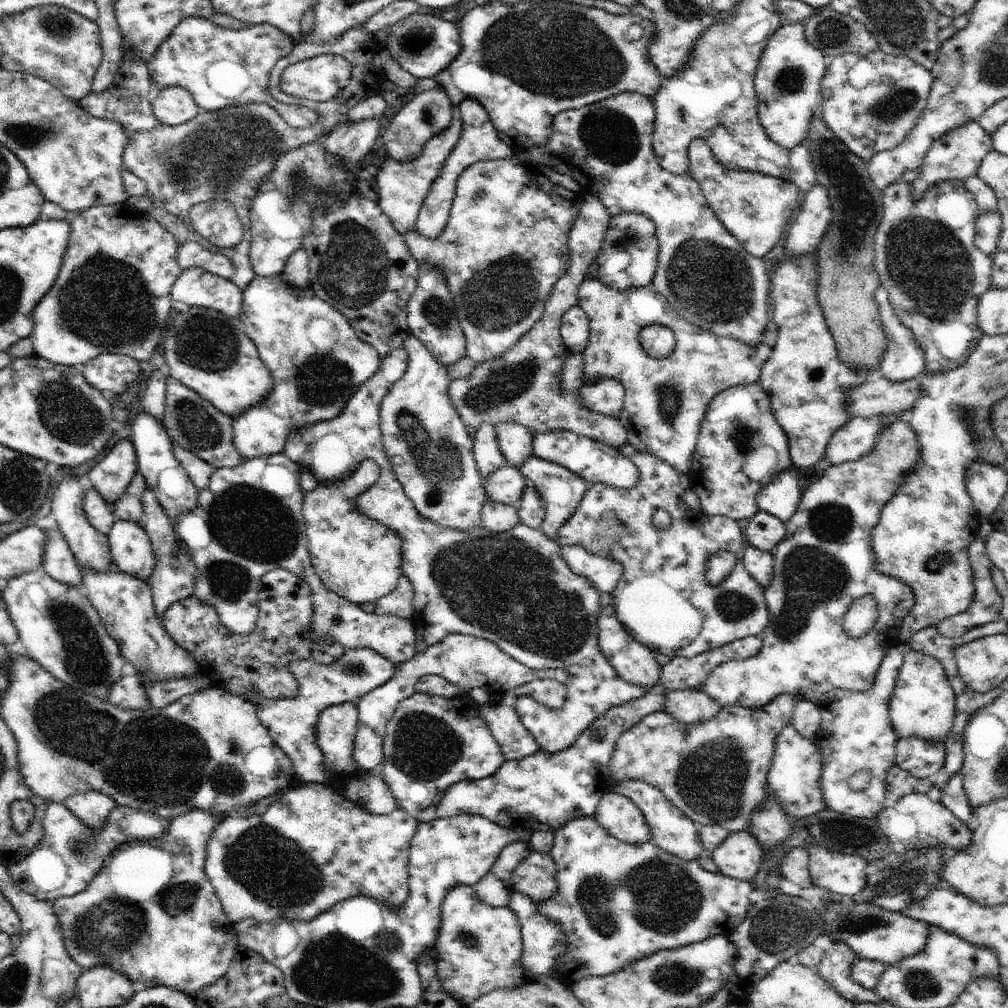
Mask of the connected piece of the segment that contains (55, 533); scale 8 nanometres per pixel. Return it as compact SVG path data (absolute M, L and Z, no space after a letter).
M46 529L46 550L44 550L43 569L58 582L68 584L72 588L82 589L82 572L76 564L76 558L66 544L60 529Z

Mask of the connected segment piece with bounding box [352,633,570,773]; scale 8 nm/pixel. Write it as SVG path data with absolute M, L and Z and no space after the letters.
M460 633L449 634L440 642L426 648L424 652L415 653L410 660L398 667L394 676L386 684L379 686L376 690L372 690L356 701L358 726L352 758L354 758L360 773L377 769L383 761L386 725L392 718L398 704L415 693L415 684L424 675L441 676L450 684L460 686L465 693L469 693L474 688L483 688L489 693L502 694L524 686L532 680L552 679L566 685L570 678L570 674L562 669L531 669L508 656L491 640Z

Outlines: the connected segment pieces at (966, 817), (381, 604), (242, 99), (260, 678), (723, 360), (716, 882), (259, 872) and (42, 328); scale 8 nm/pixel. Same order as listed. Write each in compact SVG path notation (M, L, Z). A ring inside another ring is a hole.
M954 774L949 781L939 790L940 802L954 814L960 822L964 822L970 830L978 826L978 820L970 808L970 803L963 787L962 774Z
M401 574L398 586L388 596L380 598L375 603L374 613L376 614L391 614L406 620L414 618L413 588L404 574Z
M188 17L156 50L147 69L155 88L161 91L170 86L182 86L192 94L198 108L206 110L205 112L216 112L230 106L244 106L254 102L266 103L290 126L303 129L314 126L320 120L320 114L305 106L282 103L268 91L268 81L274 64L288 56L295 44L295 40L270 24L232 30L207 18Z
M276 569L264 574L260 584L259 619L256 630L248 636L228 630L218 619L214 606L193 595L167 608L161 617L162 626L198 662L200 675L208 678L212 687L222 687L244 701L252 692L267 696L268 700L296 698L300 686L286 666L294 660L312 660L328 666L344 656L345 648L338 642L330 642L328 635L316 642L310 634L310 586L298 575Z
M594 271L580 285L578 305L584 309L590 323L590 342L582 352L585 383L590 384L600 378L618 380L625 388L624 408L620 412L619 421L628 432L628 443L636 450L654 454L680 474L687 474L698 444L700 425L710 402L730 387L758 382L765 362L756 355L756 347L746 346L738 338L714 336L690 324L676 314L676 310L662 294L656 294L647 287L612 290L597 279ZM650 325L664 325L674 331L675 347L666 358L652 358L640 344L640 330Z
M593 815L567 822L554 832L554 836L549 853L558 868L558 894L548 902L537 904L536 910L550 922L558 922L566 934L568 948L558 958L553 977L567 986L568 990L571 990L574 982L586 976L600 978L614 974L662 950L677 949L718 935L728 937L751 909L748 895L753 888L748 881L711 873L696 860L684 862L650 841L642 844L621 842L610 836Z
M306 783L280 795L276 802L272 802L268 806L268 810L264 814L252 814L250 816L230 814L224 817L214 828L214 832L212 832L209 842L206 844L206 878L214 886L214 890L216 890L216 894L220 899L222 910L224 910L224 914L226 914L230 924L233 925L246 920L246 918L254 918L256 922L270 922L274 918L284 918L284 920L290 922L310 922L319 914L324 914L327 910L330 910L337 902L356 896L374 898L376 901L390 906L390 908L398 908L398 906L402 906L402 902L406 902L409 894L409 872L407 866L410 840L416 834L418 823L418 819L412 818L406 810L401 808L397 808L387 815L371 815L357 807L352 801L334 792L328 784Z
M126 203L89 208L70 223L69 241L54 286L34 308L32 344L36 355L57 365L86 366L102 354L126 355L146 362L162 342L165 321L172 309L172 286L182 268L178 266L180 245L150 215L131 210Z

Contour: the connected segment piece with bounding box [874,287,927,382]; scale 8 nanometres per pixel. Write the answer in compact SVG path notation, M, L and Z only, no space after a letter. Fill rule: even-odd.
M878 287L874 296L882 332L886 334L886 350L878 366L878 375L890 382L904 382L921 376L927 370L926 360L912 330L898 322L885 288Z

